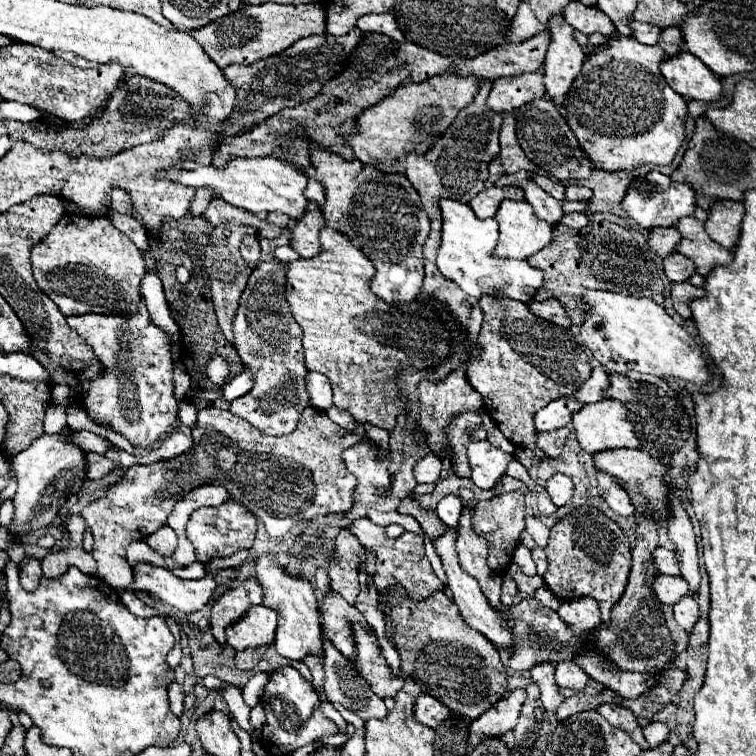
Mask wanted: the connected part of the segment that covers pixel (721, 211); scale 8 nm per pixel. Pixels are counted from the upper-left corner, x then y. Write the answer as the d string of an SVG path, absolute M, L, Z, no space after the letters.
M720 199L714 201L712 207L708 209L708 219L706 219L706 233L710 235L712 241L720 243L726 249L732 249L738 239L740 231L740 219L744 217L744 205L738 201L728 201Z

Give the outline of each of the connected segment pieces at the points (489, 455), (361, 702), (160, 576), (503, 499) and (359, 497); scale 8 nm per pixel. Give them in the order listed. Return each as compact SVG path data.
M488 439L468 443L466 451L468 451L470 469L472 469L472 481L480 489L492 489L494 483L500 479L500 475L506 473L510 455L494 447Z
M324 637L324 691L326 691L326 697L332 701L332 703L338 703L342 707L348 707L350 711L358 713L364 721L368 717L376 717L376 719L384 719L388 709L384 705L384 701L380 697L376 697L376 693L372 693L372 687L360 677L360 673L356 673L356 665L344 657L334 645L332 641L328 641L328 637Z
M136 563L132 587L170 603L184 613L192 613L202 609L210 601L216 581L210 577L184 581L168 569L156 567L152 563Z
M518 491L496 495L488 501L478 501L472 507L472 525L480 537L488 537L490 553L488 553L488 567L492 571L504 571L512 563L514 549L518 545L518 535L524 531L524 495Z
M368 441L356 443L352 449L344 451L344 461L348 471L358 477L356 497L354 503L368 503L376 505L386 499L390 491L390 473L386 469L386 461L376 461L378 447L370 445Z

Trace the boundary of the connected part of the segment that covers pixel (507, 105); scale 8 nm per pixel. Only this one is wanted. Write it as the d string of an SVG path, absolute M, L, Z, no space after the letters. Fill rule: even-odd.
M542 71L516 75L516 77L500 77L492 83L492 91L488 95L488 111L508 113L520 105L526 105L532 99L544 97L546 87L542 83Z

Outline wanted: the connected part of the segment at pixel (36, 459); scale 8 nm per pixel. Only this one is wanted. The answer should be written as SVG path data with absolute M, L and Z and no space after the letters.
M64 429L58 435L42 435L38 437L26 451L14 455L10 459L12 471L16 475L16 493L12 497L14 501L14 517L12 523L8 525L8 533L12 541L16 539L18 543L32 531L48 529L54 523L54 517L60 509L60 505L66 503L68 495L76 494L84 477L86 477L86 461L82 455L82 449L68 443L66 435L70 429Z

